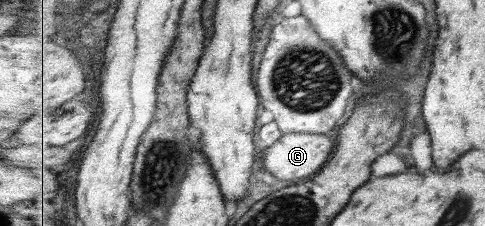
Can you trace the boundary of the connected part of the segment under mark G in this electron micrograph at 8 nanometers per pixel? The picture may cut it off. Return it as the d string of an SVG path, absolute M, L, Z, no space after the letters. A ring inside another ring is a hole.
M287 133L272 146L264 149L264 169L274 173L280 181L296 181L316 175L331 159L336 149L336 140L328 135L315 133Z

